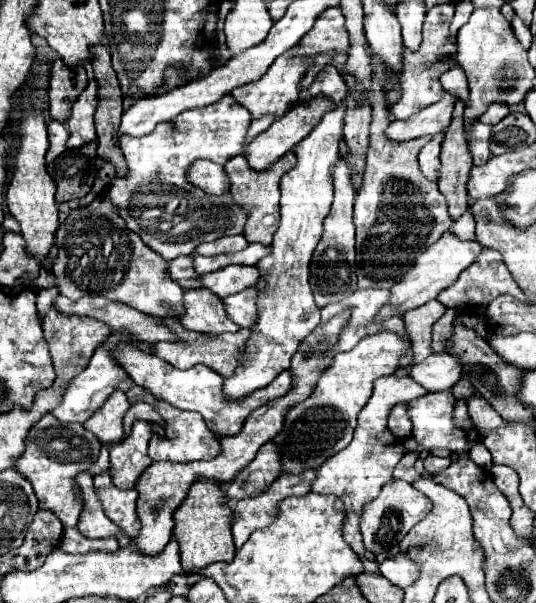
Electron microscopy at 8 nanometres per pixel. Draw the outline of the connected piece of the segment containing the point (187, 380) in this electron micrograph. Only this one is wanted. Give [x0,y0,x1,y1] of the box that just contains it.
[110,342,294,436]

